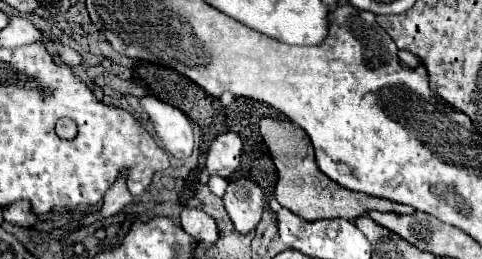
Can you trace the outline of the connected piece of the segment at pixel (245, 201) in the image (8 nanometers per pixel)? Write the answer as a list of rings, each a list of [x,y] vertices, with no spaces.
[[[248,178],[232,180],[222,200],[240,234],[248,234],[258,226],[264,212],[264,194],[256,182]]]

